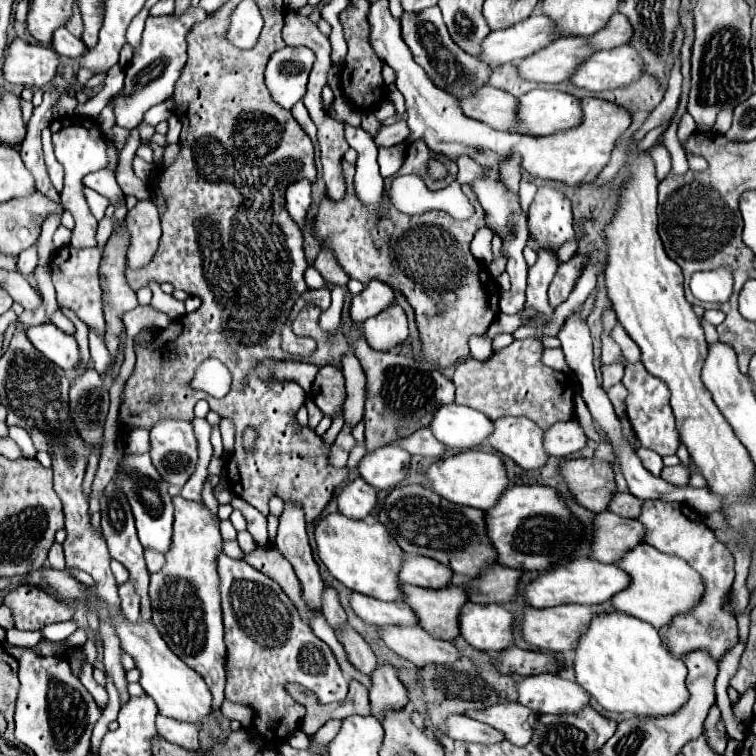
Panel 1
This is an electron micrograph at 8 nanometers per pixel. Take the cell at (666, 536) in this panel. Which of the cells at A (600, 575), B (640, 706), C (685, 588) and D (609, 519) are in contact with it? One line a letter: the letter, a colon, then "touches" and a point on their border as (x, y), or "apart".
A: apart
B: touches (674, 655)
C: touches (690, 567)
D: touches (642, 527)

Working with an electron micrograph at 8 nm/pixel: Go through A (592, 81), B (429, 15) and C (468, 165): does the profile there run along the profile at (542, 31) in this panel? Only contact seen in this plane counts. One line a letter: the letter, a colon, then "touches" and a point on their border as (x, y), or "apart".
A: apart
B: touches (483, 62)
C: apart

